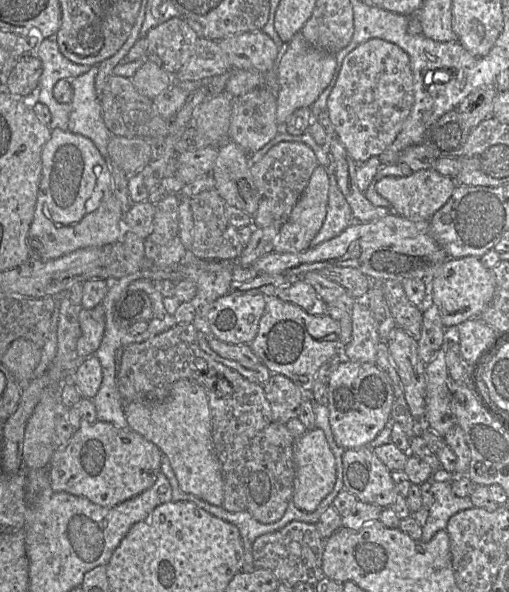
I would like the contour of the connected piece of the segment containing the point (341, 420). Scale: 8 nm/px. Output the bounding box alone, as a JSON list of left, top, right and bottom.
[328,358,393,449]

